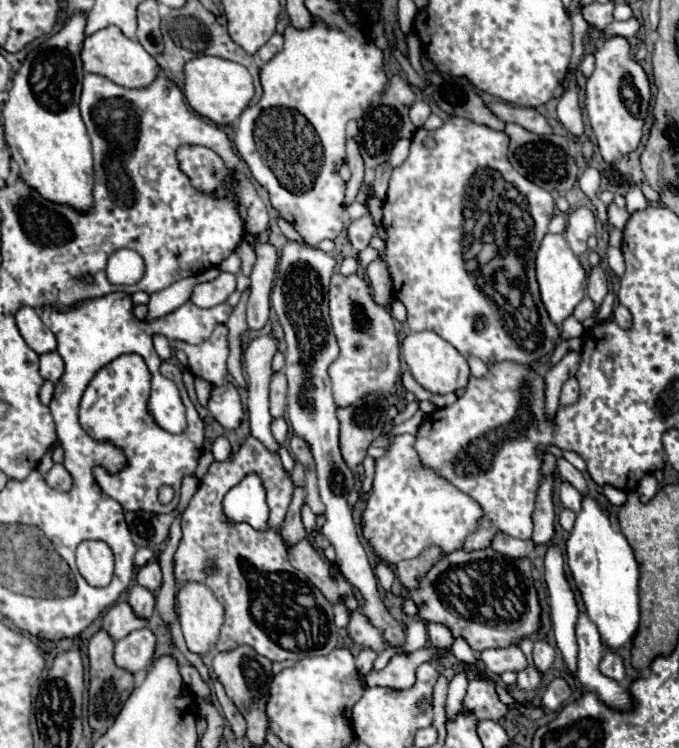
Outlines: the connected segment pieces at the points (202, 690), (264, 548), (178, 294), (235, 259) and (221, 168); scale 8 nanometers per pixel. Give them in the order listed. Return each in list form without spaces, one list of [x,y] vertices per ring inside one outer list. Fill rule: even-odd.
[[[180,665],[180,675],[182,675],[184,685],[188,687],[188,691],[196,693],[198,697],[212,697],[208,683],[202,681],[200,673],[196,671],[196,667],[192,667],[192,665]]]
[[[248,435],[226,461],[214,461],[210,465],[196,495],[182,513],[184,535],[174,555],[174,575],[178,583],[200,581],[208,585],[222,603],[226,615],[216,643],[218,651],[248,645],[262,657],[280,663],[286,659],[300,661],[304,657],[328,655],[338,647],[332,605],[302,571],[290,565],[280,535],[292,491],[292,475],[284,469],[280,455],[268,451],[256,437]],[[252,473],[262,479],[266,489],[270,509],[266,531],[258,531],[248,523],[232,523],[222,509],[224,495]]]
[[[208,269],[196,277],[176,281],[170,287],[152,293],[150,303],[148,303],[148,319],[156,319],[156,317],[164,317],[164,315],[172,313],[174,309],[178,309],[180,305],[184,305],[190,299],[190,293],[196,283],[212,281],[214,277],[218,277],[218,273],[220,273],[218,269]]]
[[[236,253],[228,255],[228,257],[218,265],[218,269],[220,269],[220,271],[226,271],[226,273],[238,275],[238,273],[240,273],[240,257],[238,257]]]
[[[182,145],[176,151],[180,171],[190,179],[192,187],[200,193],[214,195],[218,189],[226,189],[236,203],[236,209],[246,221],[246,207],[240,203],[236,171],[226,167],[224,159],[204,145]]]

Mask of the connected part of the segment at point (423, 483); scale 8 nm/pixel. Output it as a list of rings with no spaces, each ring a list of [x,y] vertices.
[[[398,435],[388,455],[376,461],[374,485],[362,511],[362,531],[370,549],[382,561],[398,563],[416,557],[430,545],[442,547],[444,553],[460,549],[464,537],[476,529],[480,513],[482,509],[476,501],[420,465],[414,451],[414,435]]]

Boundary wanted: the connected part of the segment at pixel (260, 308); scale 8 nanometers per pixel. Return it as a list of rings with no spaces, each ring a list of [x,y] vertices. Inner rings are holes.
[[[272,243],[256,245],[256,263],[250,275],[250,297],[248,297],[248,327],[262,329],[270,313],[270,291],[276,273],[278,253]]]

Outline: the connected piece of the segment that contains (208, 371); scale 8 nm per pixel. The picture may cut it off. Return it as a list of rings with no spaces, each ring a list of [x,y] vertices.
[[[216,325],[212,337],[200,345],[172,343],[174,349],[182,349],[188,355],[190,371],[212,385],[222,385],[226,381],[226,359],[228,359],[228,329],[226,325]]]

